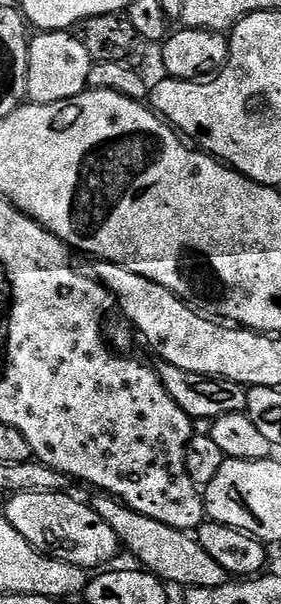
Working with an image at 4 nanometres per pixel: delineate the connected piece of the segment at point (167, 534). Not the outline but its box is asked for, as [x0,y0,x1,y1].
[93,496,228,588]

